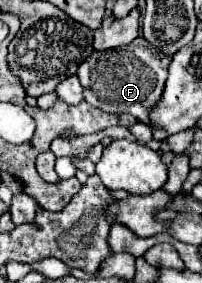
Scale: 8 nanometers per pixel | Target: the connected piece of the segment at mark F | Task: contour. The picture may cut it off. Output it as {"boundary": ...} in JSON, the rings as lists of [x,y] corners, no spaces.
{"boundary":[[[138,37],[130,45],[108,51],[94,51],[80,67],[78,77],[84,87],[84,101],[106,113],[130,113],[140,123],[150,125],[150,109],[162,97],[170,57],[154,51],[154,47]]]}

